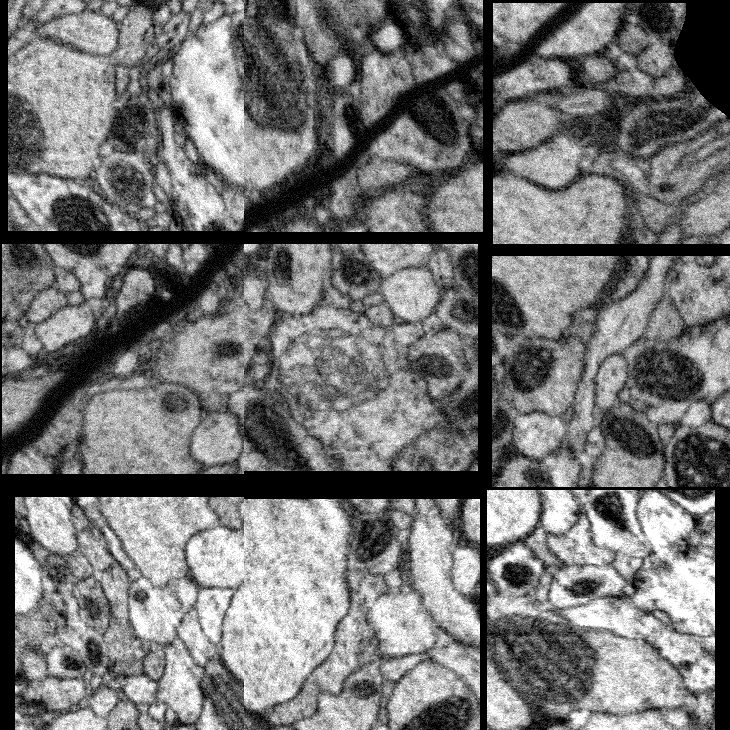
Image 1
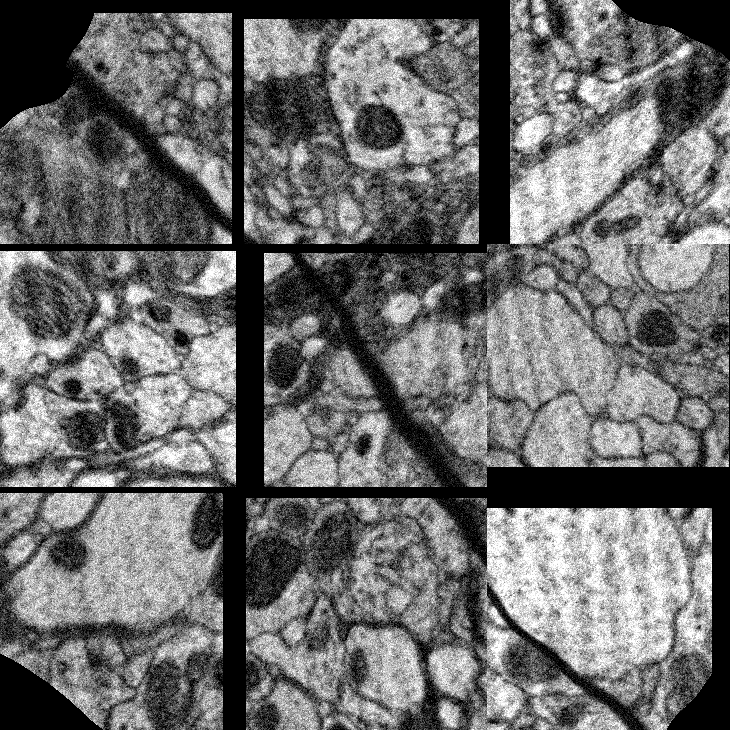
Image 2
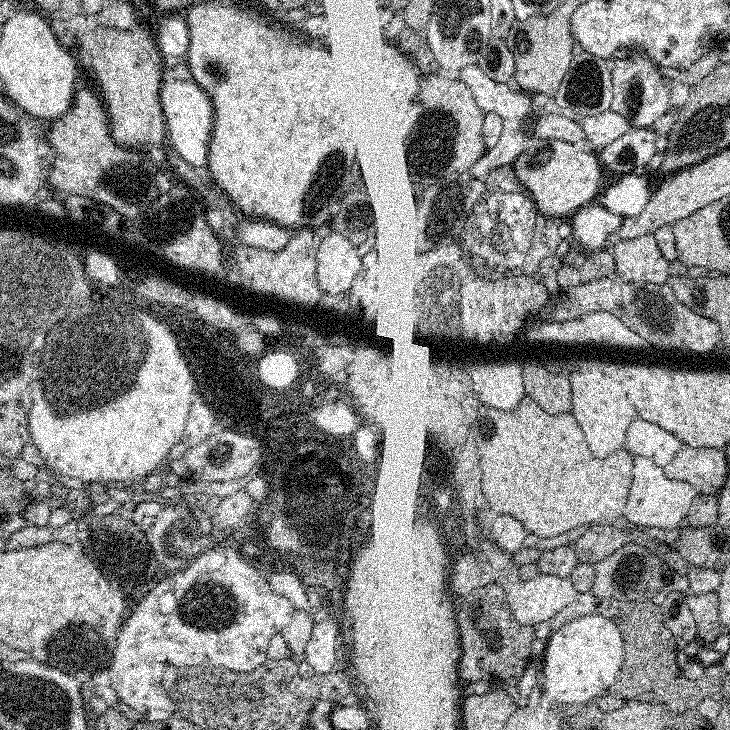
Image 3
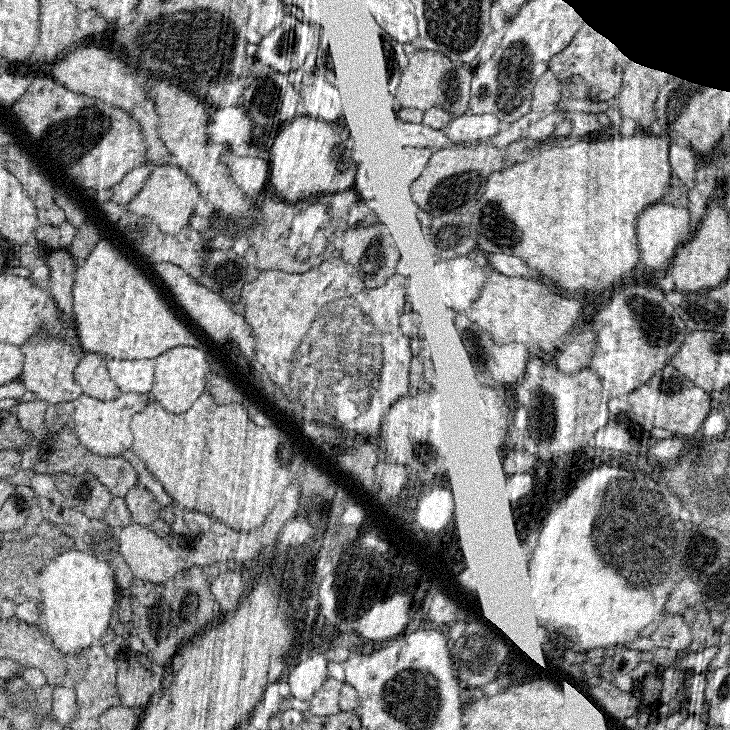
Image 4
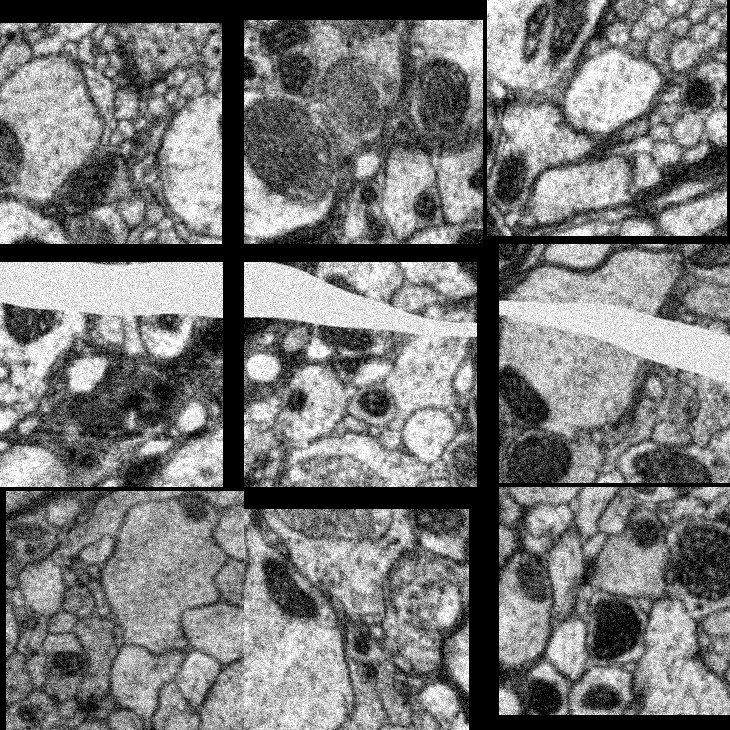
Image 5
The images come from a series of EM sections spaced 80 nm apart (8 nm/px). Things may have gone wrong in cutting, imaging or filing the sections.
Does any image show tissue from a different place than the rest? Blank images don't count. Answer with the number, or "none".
none

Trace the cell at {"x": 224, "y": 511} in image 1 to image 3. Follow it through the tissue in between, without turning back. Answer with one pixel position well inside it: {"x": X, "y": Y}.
{"x": 550, "y": 392}

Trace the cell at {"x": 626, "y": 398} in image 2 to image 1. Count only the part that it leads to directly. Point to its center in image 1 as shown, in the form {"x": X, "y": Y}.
{"x": 152, "y": 612}

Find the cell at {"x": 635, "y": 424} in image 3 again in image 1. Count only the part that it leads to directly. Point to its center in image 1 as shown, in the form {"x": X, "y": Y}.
{"x": 212, "y": 607}

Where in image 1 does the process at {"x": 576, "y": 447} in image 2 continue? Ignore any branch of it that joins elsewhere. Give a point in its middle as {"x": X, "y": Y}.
{"x": 221, "y": 556}

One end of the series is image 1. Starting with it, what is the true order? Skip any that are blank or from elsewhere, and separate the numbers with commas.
1, 4, 5, 3, 2

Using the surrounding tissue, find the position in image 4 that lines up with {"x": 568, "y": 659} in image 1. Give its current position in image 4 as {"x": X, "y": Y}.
{"x": 201, "y": 41}

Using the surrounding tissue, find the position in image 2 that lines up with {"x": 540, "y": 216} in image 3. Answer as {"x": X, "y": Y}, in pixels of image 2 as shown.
{"x": 400, "y": 613}

